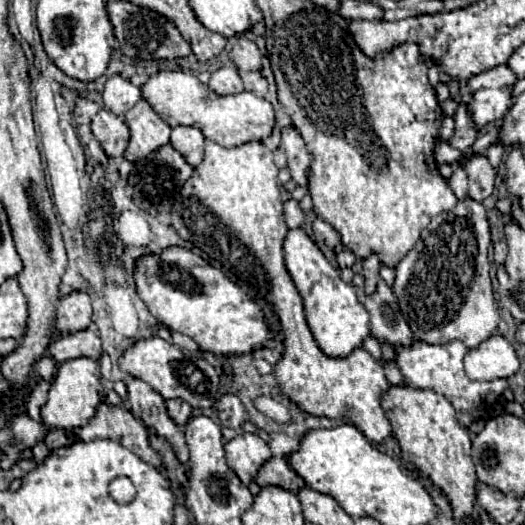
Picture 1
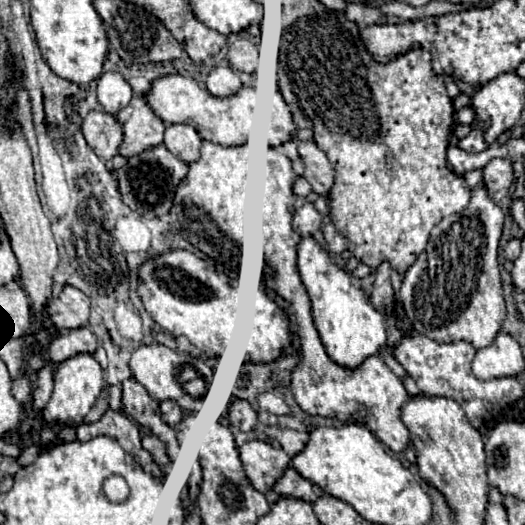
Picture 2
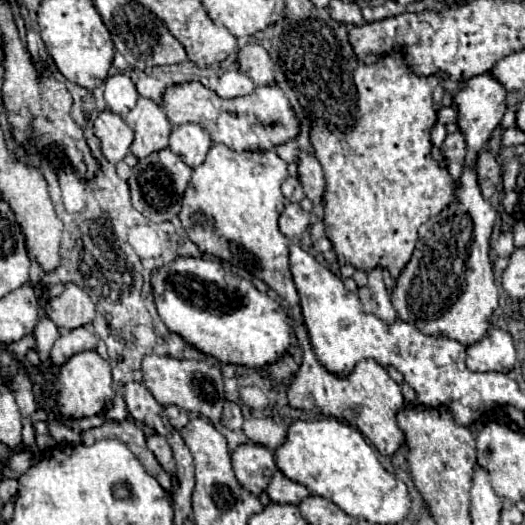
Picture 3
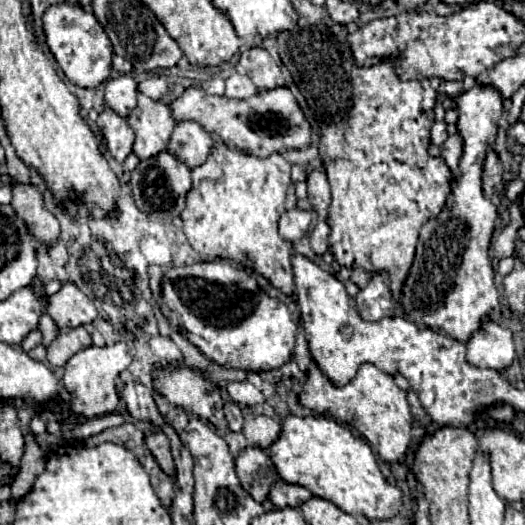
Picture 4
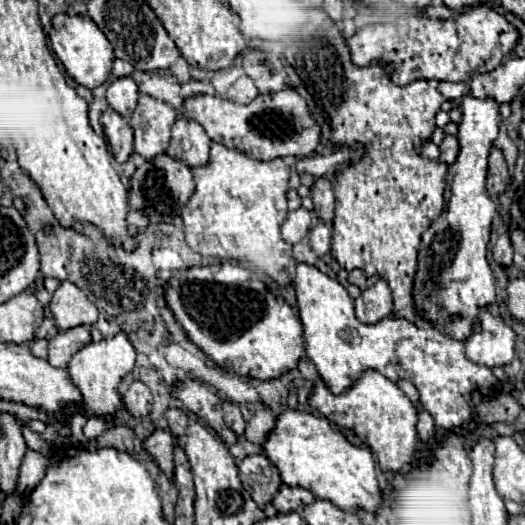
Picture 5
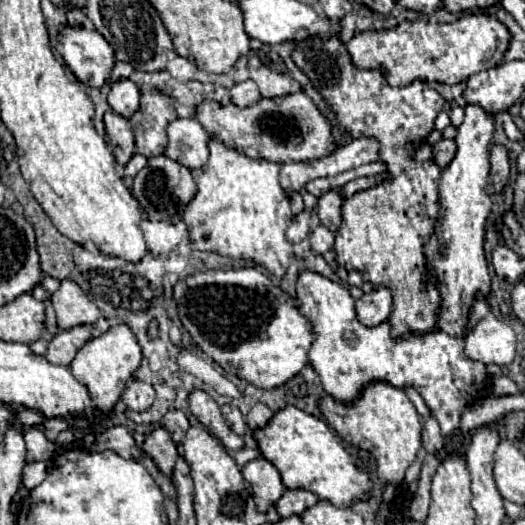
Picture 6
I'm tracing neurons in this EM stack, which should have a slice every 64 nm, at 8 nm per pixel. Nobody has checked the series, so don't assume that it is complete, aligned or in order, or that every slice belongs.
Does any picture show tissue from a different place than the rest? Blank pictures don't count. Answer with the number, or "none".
none

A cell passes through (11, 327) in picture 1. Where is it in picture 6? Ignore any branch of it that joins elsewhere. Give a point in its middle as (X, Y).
(23, 321)

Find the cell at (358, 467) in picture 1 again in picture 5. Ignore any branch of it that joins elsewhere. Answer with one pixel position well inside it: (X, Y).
(311, 453)

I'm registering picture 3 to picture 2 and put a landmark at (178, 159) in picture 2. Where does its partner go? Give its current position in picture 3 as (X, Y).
(184, 160)

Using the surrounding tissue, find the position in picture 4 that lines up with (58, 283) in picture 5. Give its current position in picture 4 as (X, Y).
(58, 283)

